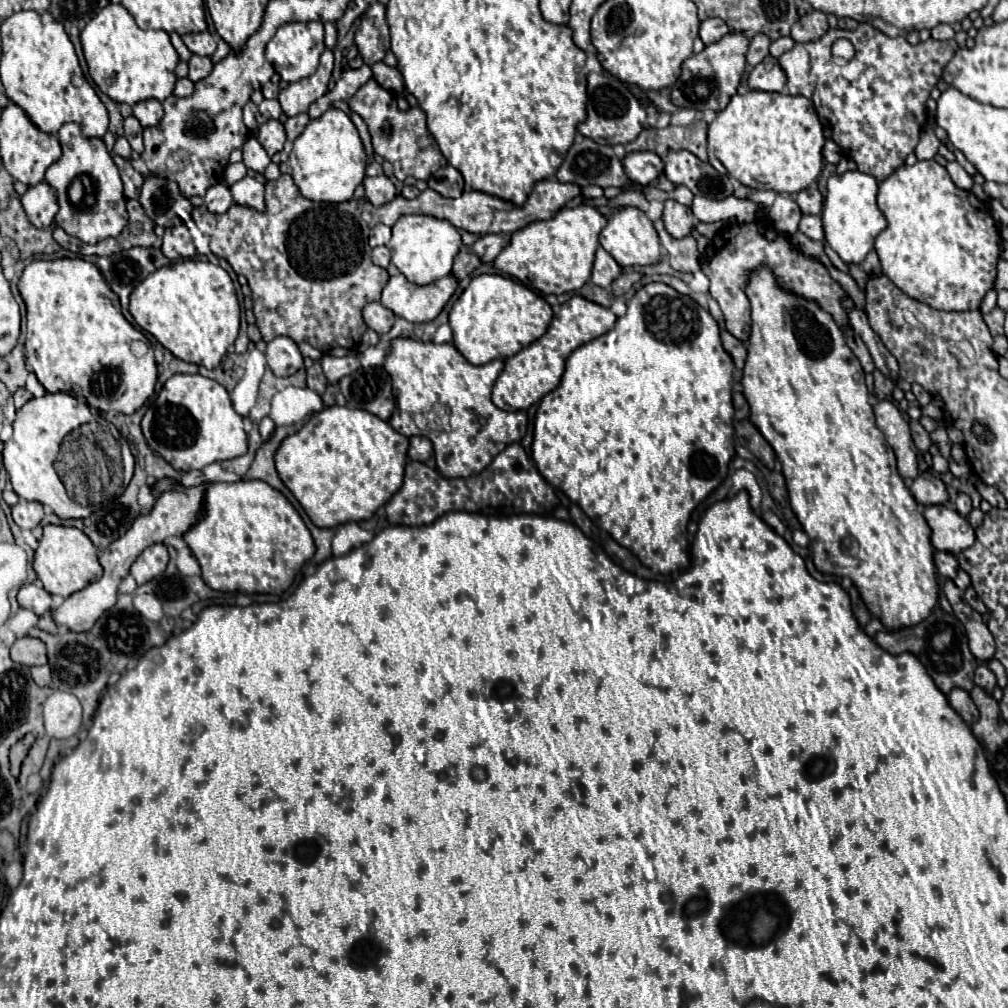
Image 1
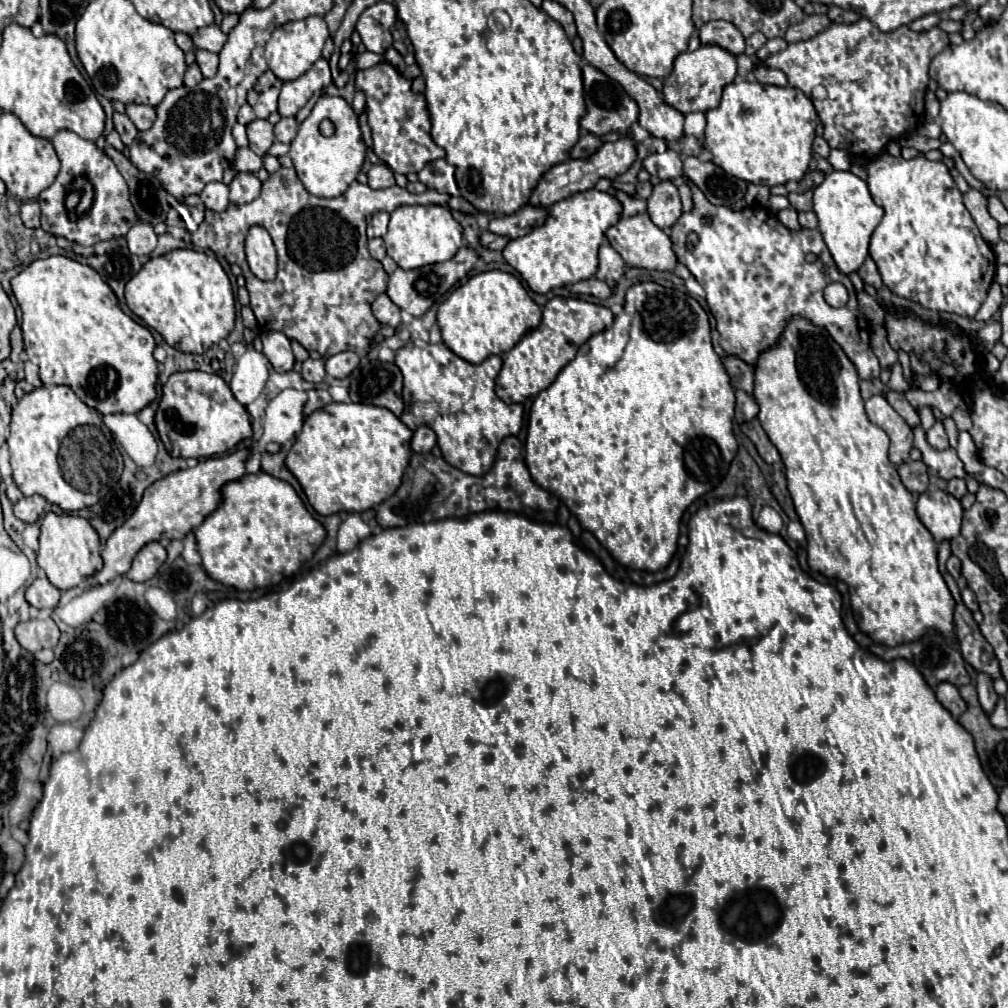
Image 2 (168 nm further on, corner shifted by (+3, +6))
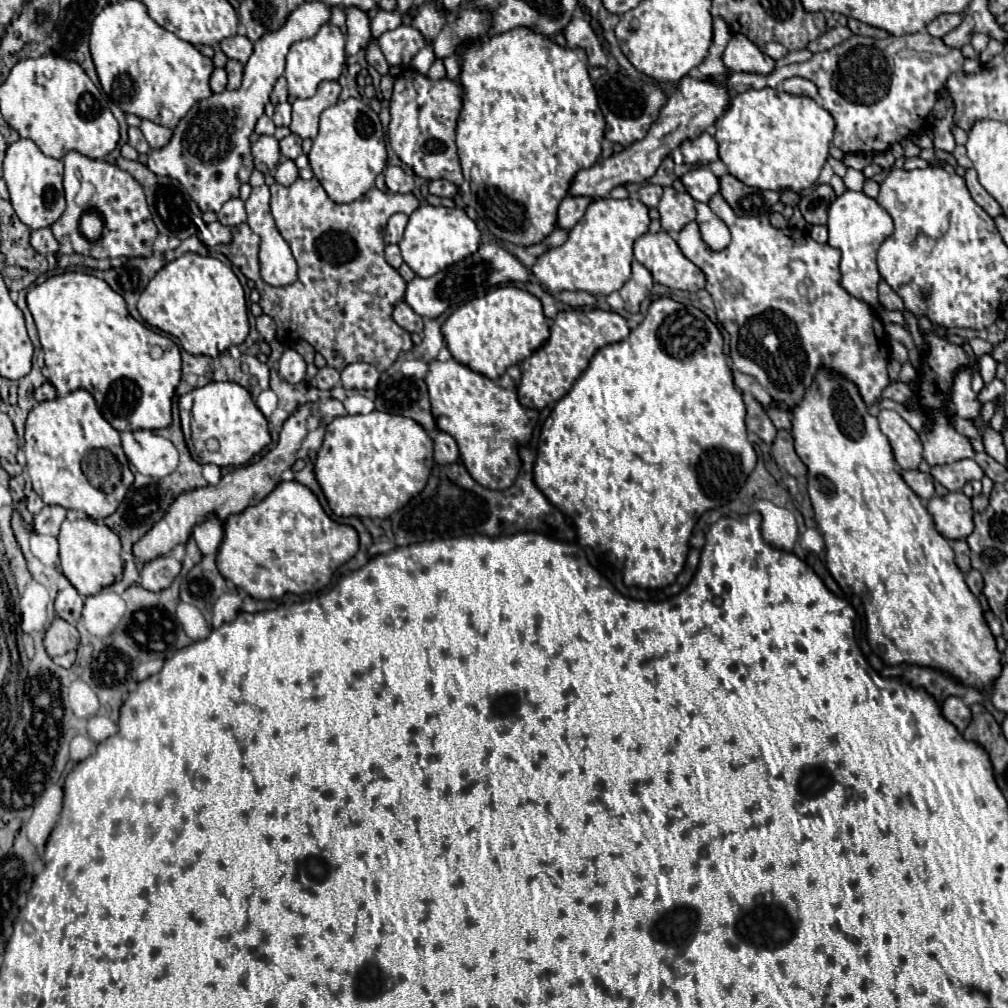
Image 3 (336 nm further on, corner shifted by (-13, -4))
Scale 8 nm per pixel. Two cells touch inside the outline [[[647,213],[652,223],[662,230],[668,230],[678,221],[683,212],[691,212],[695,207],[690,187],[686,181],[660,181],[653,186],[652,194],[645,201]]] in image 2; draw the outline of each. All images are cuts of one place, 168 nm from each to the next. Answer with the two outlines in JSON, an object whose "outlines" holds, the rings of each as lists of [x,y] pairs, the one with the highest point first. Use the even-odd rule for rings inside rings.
{"outlines":[[[[660,181],[653,186],[652,194],[645,202],[652,223],[662,230],[671,228],[683,213],[677,184],[673,181]]],[[[680,181],[677,184],[677,189],[681,198],[683,212],[691,212],[695,207],[695,203],[693,203],[690,187],[687,186],[686,181]]]]}

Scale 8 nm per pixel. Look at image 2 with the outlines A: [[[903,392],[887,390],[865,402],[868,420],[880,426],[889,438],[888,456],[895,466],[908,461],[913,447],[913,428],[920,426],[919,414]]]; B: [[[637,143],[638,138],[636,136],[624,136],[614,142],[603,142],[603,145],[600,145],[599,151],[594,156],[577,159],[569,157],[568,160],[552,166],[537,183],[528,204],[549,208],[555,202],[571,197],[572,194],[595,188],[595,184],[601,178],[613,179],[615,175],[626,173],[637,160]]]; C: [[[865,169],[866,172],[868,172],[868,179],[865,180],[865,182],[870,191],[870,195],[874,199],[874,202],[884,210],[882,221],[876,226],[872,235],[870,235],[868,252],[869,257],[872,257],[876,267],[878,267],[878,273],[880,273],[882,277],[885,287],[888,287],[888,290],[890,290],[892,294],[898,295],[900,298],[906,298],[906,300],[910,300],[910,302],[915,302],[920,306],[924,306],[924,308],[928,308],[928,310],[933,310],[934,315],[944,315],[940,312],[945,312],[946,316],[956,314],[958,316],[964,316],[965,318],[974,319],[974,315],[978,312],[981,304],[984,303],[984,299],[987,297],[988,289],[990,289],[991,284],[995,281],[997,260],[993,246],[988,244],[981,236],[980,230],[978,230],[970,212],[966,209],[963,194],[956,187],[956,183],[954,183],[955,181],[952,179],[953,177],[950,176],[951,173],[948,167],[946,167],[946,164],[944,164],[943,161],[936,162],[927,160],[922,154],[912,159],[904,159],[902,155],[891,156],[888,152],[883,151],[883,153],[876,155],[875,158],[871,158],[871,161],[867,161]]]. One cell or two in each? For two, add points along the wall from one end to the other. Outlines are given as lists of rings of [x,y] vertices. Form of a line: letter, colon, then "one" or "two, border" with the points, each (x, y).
A: two, border (883, 394), (887, 403), (912, 428)
B: one
C: one

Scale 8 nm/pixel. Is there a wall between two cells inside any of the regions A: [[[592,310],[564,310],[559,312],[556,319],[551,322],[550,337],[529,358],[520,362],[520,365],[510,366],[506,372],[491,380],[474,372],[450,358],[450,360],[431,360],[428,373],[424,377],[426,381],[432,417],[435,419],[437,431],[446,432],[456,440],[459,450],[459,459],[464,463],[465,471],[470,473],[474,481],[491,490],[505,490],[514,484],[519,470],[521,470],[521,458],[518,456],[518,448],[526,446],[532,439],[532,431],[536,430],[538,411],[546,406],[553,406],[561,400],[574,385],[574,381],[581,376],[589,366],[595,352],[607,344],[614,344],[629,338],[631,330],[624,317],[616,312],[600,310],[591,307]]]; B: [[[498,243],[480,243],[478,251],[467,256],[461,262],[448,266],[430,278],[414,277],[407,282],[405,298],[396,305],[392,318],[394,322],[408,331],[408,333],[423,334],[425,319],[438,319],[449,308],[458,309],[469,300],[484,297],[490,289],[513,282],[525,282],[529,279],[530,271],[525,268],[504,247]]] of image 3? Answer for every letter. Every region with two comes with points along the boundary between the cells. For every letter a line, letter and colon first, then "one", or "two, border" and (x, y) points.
A: two, border (519, 365), (520, 381), (517, 385), (517, 399), (521, 405), (534, 408), (537, 411)
B: two, border (404, 300), (414, 311), (424, 319)

